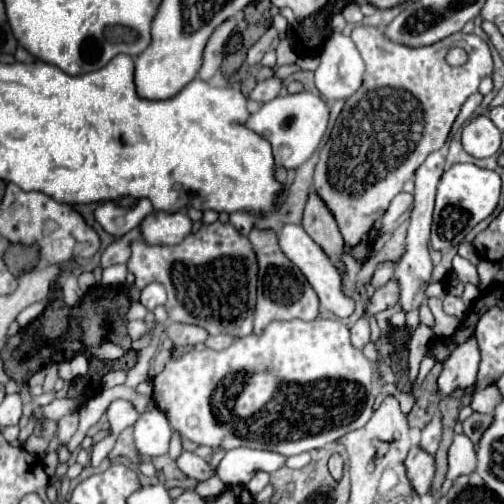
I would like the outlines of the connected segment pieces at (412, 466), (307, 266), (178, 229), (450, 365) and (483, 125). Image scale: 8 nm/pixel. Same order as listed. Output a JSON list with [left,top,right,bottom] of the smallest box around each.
[[406,447,436,495],[278,225,356,319],[140,211,192,245],[438,337,480,397],[460,115,502,159]]

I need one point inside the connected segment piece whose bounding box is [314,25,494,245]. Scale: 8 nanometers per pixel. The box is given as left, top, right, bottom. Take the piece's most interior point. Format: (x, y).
(375, 146)

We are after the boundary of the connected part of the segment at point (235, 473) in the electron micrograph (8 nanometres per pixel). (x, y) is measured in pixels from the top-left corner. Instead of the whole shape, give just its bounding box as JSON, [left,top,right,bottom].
[216,447,286,485]

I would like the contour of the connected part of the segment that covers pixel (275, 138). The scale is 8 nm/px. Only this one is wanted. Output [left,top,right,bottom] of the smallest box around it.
[244,91,330,169]

